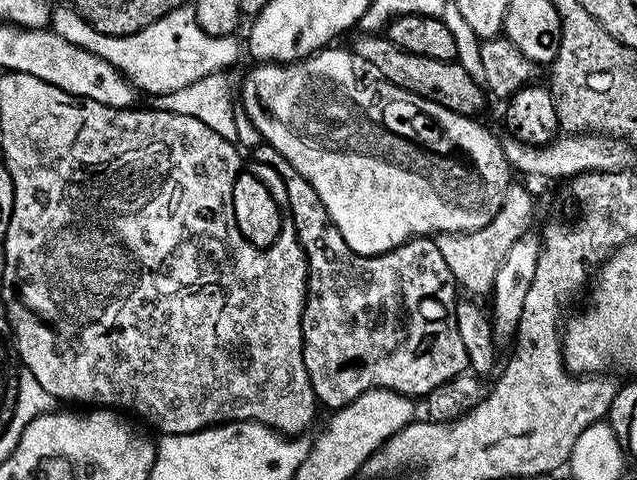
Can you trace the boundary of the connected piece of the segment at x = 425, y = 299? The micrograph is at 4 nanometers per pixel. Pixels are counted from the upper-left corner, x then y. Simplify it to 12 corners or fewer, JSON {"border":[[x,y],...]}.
{"border":[[271,145],[309,263],[303,363],[329,411],[469,369],[436,240],[364,257]]}

